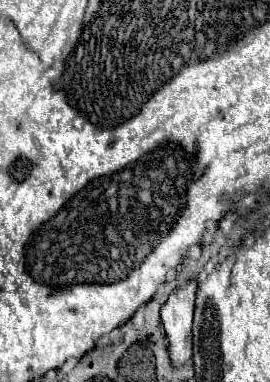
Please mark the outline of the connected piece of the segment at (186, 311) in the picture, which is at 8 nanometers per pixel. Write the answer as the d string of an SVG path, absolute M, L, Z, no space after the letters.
M188 280L176 288L162 306L162 324L170 340L170 356L174 366L184 364L192 356L192 316L194 316L196 280Z

